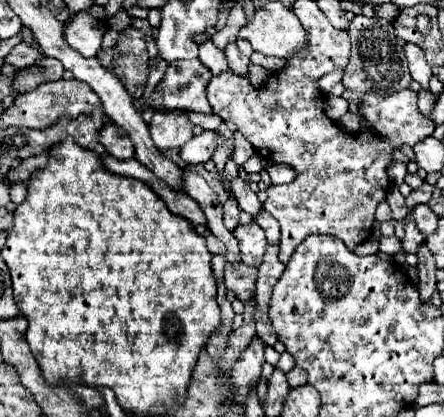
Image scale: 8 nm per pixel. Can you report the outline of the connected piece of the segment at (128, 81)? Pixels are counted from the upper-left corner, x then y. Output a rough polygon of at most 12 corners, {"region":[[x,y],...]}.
{"region":[[125,28],[97,60],[133,98],[143,96],[149,56],[143,30]]}

